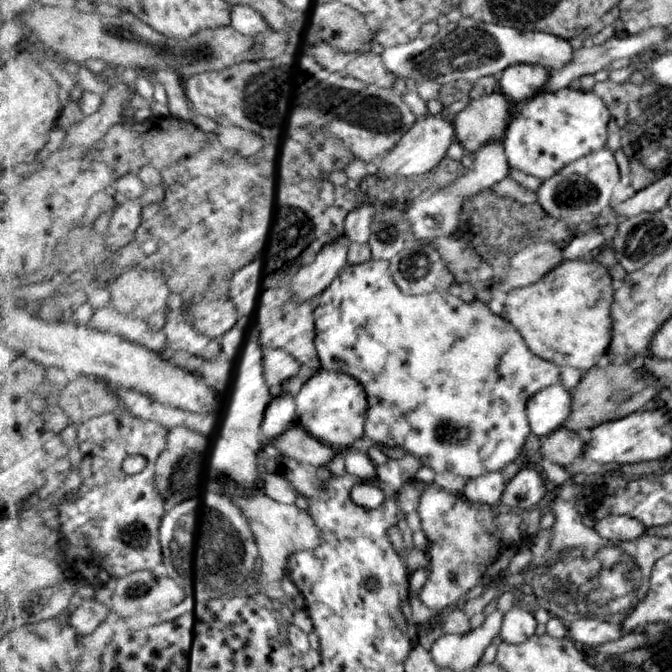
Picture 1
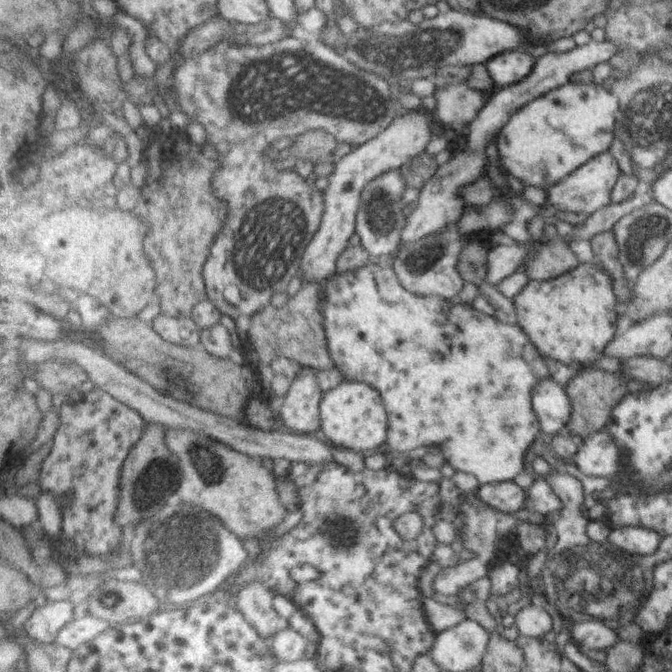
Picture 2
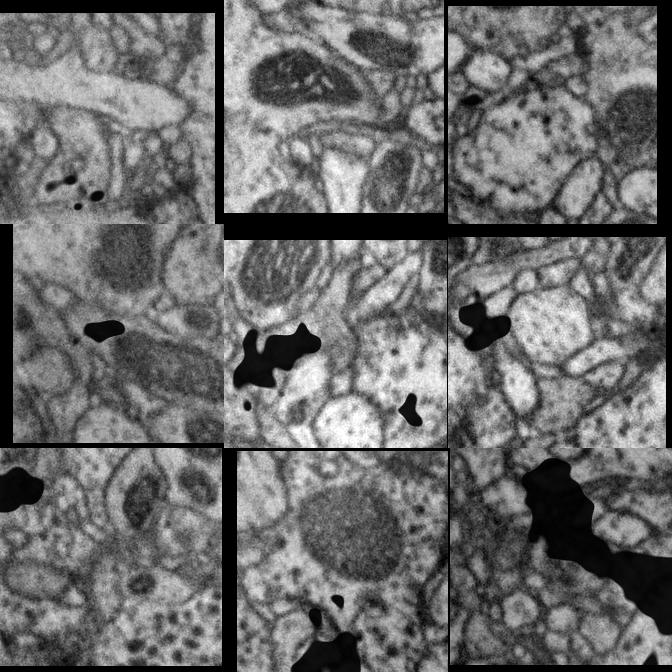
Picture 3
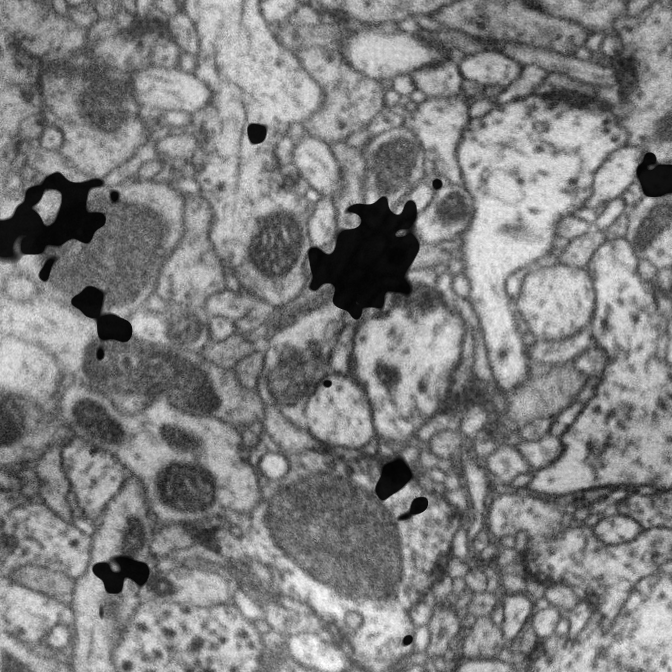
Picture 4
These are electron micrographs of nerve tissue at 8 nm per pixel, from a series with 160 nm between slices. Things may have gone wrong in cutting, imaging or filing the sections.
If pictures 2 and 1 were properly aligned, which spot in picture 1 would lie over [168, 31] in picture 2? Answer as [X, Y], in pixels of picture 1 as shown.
[183, 39]

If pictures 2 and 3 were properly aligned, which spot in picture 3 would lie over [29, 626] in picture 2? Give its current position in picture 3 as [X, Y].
[48, 608]

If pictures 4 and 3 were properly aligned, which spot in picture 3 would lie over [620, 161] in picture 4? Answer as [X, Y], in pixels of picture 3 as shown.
[592, 163]

